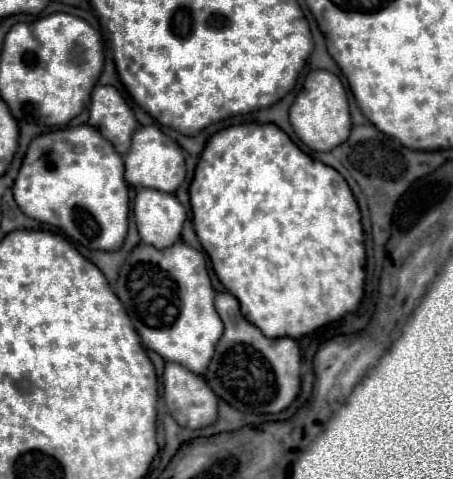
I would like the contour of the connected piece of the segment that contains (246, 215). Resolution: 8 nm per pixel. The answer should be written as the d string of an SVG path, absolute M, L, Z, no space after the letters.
M238 124L224 128L216 134L212 134L206 142L204 152L200 154L194 178L190 182L190 204L192 204L192 222L194 230L198 234L198 240L202 248L208 252L212 260L212 268L220 282L238 298L242 306L242 314L248 322L254 322L266 334L268 338L282 338L282 330L294 330L294 338L300 338L304 334L310 334L312 330L318 330L330 322L340 320L344 314L356 310L356 306L362 300L364 292L364 234L362 234L362 224L360 224L360 210L358 204L346 184L346 180L330 166L310 158L304 154L286 132L282 132L274 124Z

